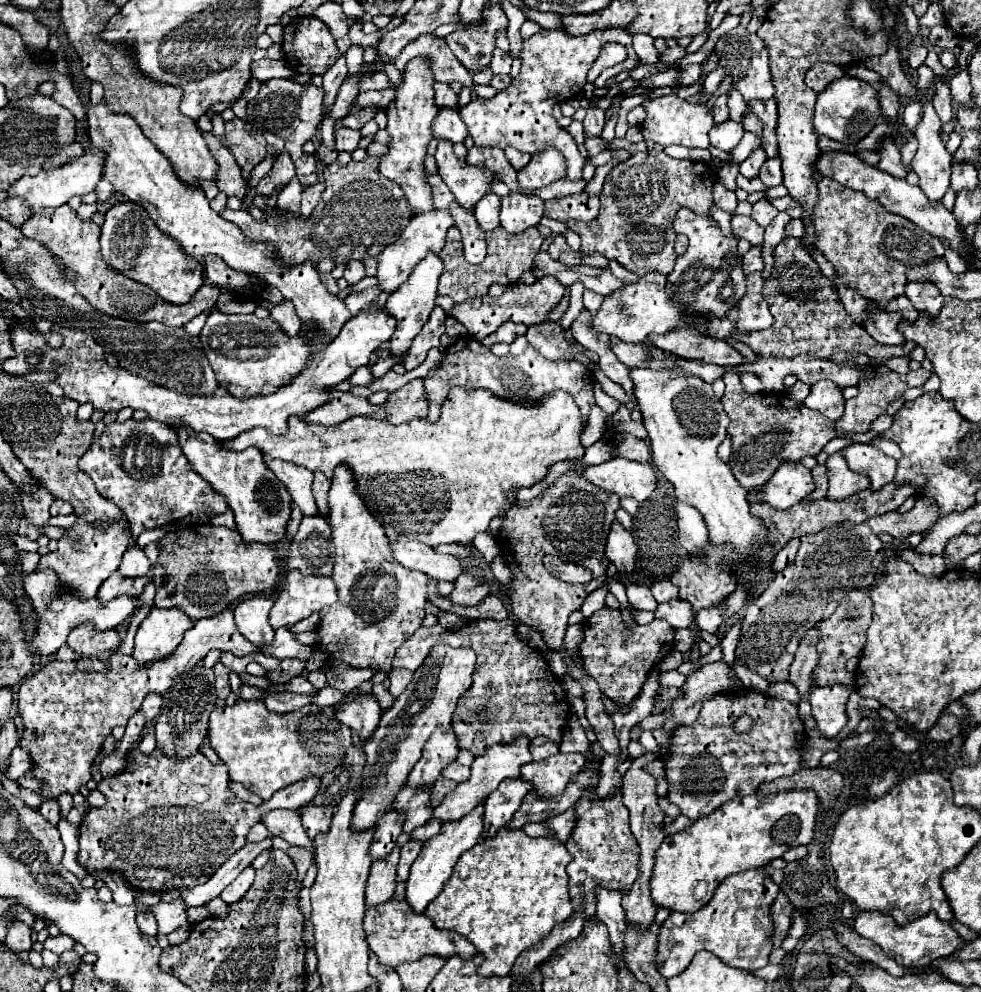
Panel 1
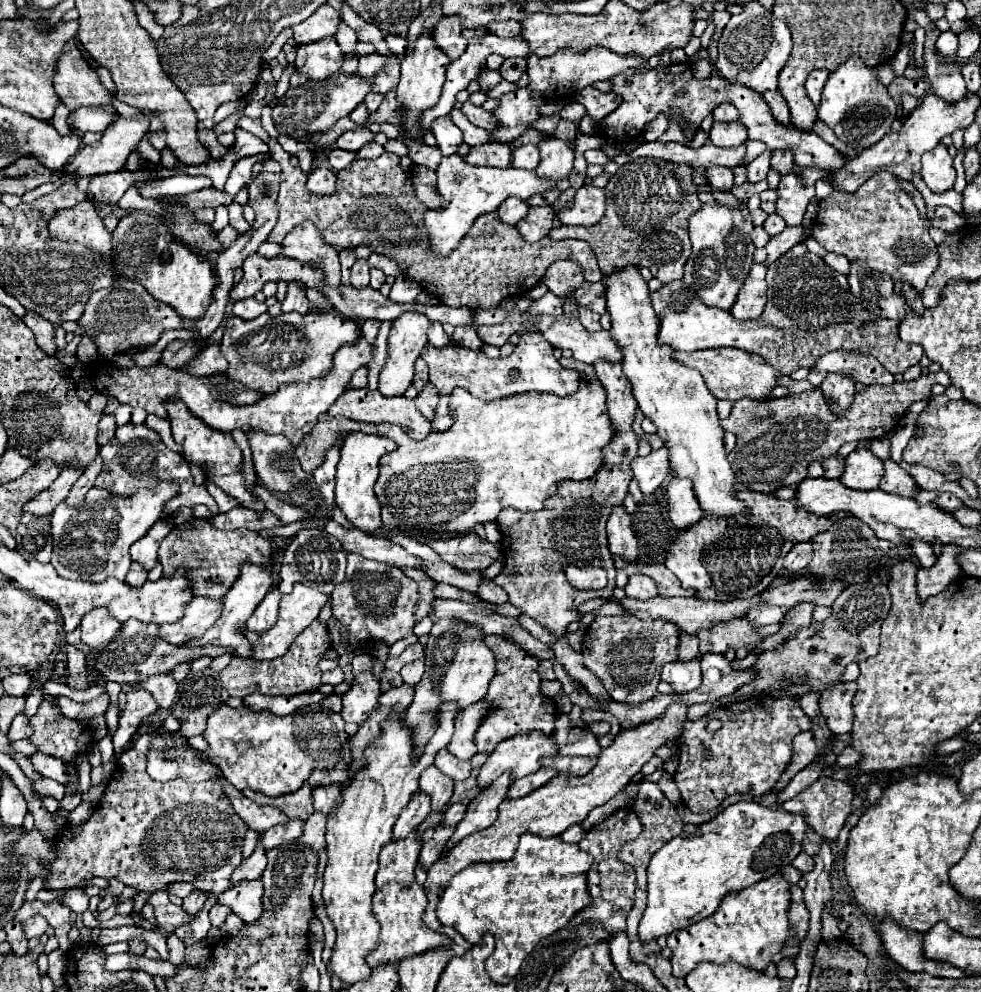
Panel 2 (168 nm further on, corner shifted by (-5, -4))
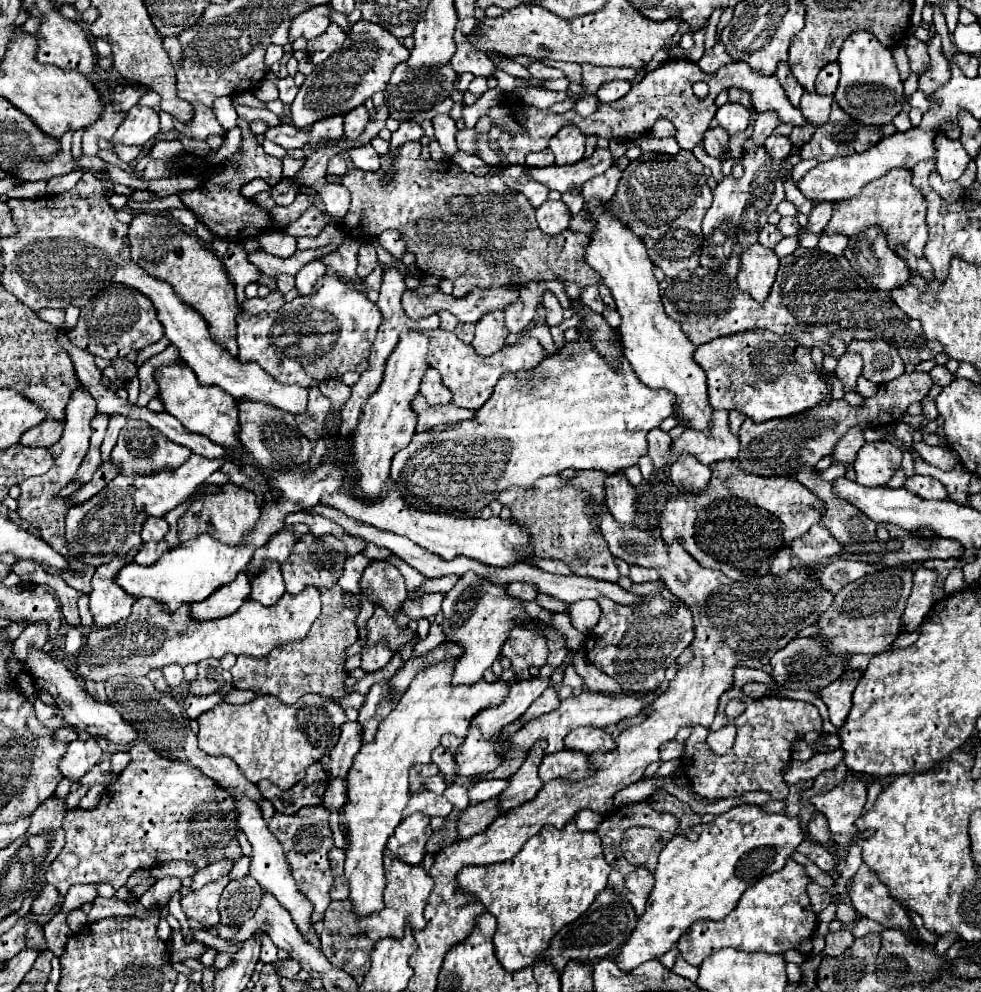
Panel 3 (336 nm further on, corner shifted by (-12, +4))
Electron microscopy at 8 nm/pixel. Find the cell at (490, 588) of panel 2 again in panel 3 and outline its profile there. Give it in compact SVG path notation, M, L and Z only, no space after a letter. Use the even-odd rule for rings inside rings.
M512 582L506 588L508 588L508 594L512 594L512 598L518 598L518 600L534 600L538 592L534 586L522 584L522 582Z

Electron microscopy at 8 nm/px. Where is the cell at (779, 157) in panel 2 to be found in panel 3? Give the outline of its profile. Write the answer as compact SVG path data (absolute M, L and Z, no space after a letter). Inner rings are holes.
M808 122L804 128L794 128L792 130L792 134L788 136L790 138L790 142L792 144L796 144L796 142L800 142L800 140L804 140L804 142L808 142L808 138L812 138L812 134L816 132L816 126L812 124L812 122Z

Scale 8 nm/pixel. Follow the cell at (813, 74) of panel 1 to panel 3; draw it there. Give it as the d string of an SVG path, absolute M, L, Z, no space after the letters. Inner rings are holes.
M828 62L818 78L816 78L816 92L820 96L828 96L828 94L834 94L836 92L836 86L838 86L838 78L840 78L840 72L838 72L838 64L836 62Z

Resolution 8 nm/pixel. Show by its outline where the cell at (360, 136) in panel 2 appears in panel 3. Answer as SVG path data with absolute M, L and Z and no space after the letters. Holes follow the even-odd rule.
M364 106L350 110L344 116L344 138L358 138L364 132L364 126L368 126L368 122L370 122L370 116Z

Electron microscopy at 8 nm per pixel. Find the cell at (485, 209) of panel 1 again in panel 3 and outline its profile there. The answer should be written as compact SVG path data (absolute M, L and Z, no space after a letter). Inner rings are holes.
M528 180L528 182L522 184L520 192L528 198L528 202L532 202L534 208L538 208L538 206L542 206L542 204L548 200L548 192L550 192L550 190L548 190L548 186L544 186L544 184L538 184L538 182L534 182L534 180Z

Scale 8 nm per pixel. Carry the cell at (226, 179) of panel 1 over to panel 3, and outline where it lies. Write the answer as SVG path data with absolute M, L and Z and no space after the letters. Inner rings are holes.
M194 102L194 118L192 118L192 122L182 124L182 122L174 120L174 124L176 124L178 132L182 132L186 136L192 136L196 140L206 140L208 136L222 136L222 140L226 138L226 132L218 124L212 108L206 108L204 104Z

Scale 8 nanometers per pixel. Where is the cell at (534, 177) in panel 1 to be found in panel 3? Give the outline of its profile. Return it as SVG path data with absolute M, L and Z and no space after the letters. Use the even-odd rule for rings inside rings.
M564 126L556 136L550 138L550 150L556 156L558 166L580 162L584 158L584 144L586 136L574 126Z

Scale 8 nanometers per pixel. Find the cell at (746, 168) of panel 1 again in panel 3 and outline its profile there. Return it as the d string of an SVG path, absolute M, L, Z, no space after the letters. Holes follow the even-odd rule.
M772 134L772 136L768 136L768 138L766 138L766 142L764 142L764 148L768 150L770 158L784 160L784 158L790 154L790 148L792 148L792 144L790 144L790 140L788 140L786 136L776 136L776 134Z

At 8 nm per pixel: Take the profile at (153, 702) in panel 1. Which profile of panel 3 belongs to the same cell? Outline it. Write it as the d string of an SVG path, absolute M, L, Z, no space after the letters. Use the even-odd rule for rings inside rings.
M172 664L172 666L166 666L166 668L162 668L162 674L164 674L166 682L170 684L170 688L178 688L178 686L184 682L182 666L176 666L176 664Z

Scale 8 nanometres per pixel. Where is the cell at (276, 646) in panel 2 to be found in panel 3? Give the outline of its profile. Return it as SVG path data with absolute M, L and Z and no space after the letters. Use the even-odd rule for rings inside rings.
M306 586L300 594L294 594L294 596L286 592L278 600L278 604L274 604L274 606L260 606L260 602L248 600L234 614L218 618L218 620L206 620L206 622L194 622L190 618L190 606L180 606L176 612L168 612L166 608L162 608L152 598L140 598L140 600L134 602L132 614L130 614L128 620L118 622L116 626L110 626L110 628L90 630L86 646L76 660L76 672L86 680L106 682L110 676L116 676L116 674L146 676L150 670L156 670L156 668L162 670L168 664L186 666L186 664L200 662L200 660L206 660L206 658L218 658L220 660L228 652L236 654L236 656L246 654L246 656L254 656L254 658L264 658L276 646L302 640L308 634L308 630L312 628L312 624L318 616L320 616L320 590L314 588L314 586Z

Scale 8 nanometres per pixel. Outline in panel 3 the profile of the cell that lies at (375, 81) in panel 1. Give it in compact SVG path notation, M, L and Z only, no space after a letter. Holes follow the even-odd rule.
M364 20L356 22L338 54L332 54L328 62L318 64L312 70L312 74L306 76L304 84L298 90L296 100L290 106L292 124L296 128L304 128L322 118L346 114L358 108L374 92L386 88L392 70L396 68L396 64L408 60L408 54L408 48L392 34L388 34L388 30L384 30L382 26Z

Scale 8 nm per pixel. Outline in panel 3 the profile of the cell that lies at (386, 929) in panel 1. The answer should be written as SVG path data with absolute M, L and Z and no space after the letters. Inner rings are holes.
M388 852L384 854L384 870L386 870L386 890L384 890L384 908L376 914L370 914L366 918L356 918L350 914L350 902L348 900L336 900L330 902L324 920L322 920L322 946L320 950L324 956L350 976L366 974L370 970L370 950L378 942L378 938L402 938L404 934L404 922L410 924L412 932L418 932L426 926L426 920L422 916L426 900L432 892L432 876L424 872L422 866L408 866L400 862L398 858L394 860Z

